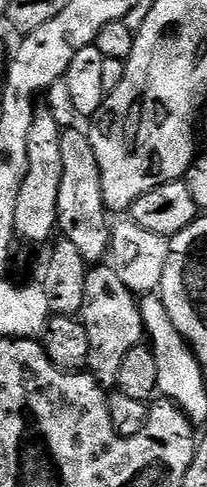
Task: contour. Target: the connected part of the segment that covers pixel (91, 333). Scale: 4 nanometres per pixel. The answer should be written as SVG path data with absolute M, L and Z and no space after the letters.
M90 267L79 319L87 330L89 343L87 370L101 383L102 389L112 389L117 383L119 366L123 363L123 357L135 345L142 343L146 335L138 297L127 286L123 286L123 281L119 279L119 274L115 274L113 268Z

